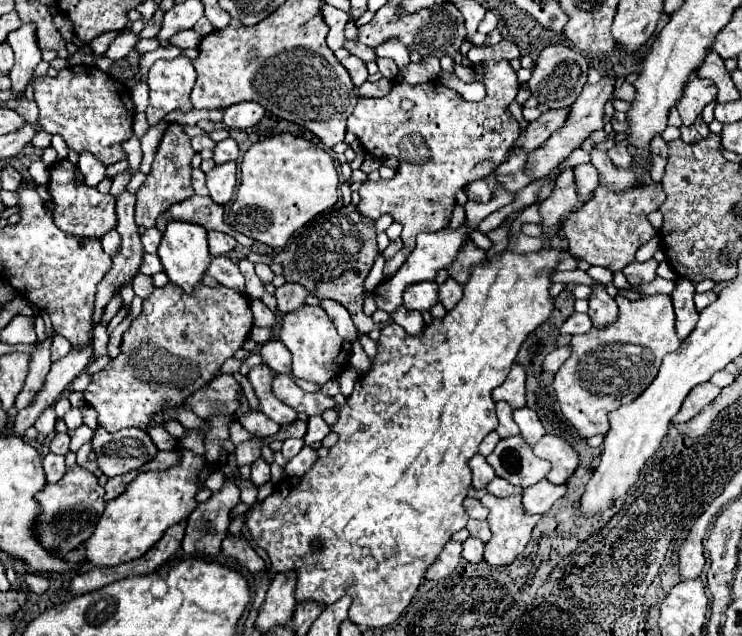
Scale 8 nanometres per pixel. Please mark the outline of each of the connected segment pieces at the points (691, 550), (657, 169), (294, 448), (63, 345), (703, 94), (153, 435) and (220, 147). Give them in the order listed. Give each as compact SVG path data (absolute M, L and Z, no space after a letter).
M714 507L712 511L704 511L702 517L692 525L686 541L680 547L680 575L682 579L692 579L692 577L700 577L702 569L704 569L704 535L708 529L710 519L718 513L718 507Z
M652 153L652 169L650 170L650 176L653 181L660 182L665 173L665 166L667 160L659 155Z
M286 439L282 447L282 455L286 457L286 461L290 461L294 455L300 453L302 447L304 447L304 439Z
M56 335L56 337L54 337L54 343L52 343L52 359L64 357L64 355L70 351L70 347L72 347L72 345L68 343L68 339Z
M694 77L688 87L686 87L686 93L682 97L682 101L676 105L680 117L682 117L682 123L684 125L692 125L696 121L696 117L702 113L702 109L716 101L716 85L708 79L700 79L700 77Z
M162 426L148 427L148 435L160 451L171 450L177 446L177 440Z
M228 137L214 147L214 161L216 163L226 163L226 161L236 161L238 159L238 143Z

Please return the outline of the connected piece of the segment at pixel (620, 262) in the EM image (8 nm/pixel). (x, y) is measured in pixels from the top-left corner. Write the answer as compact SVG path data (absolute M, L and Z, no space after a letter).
M662 183L640 185L632 191L624 191L624 195L612 195L604 191L604 187L598 187L594 197L564 221L564 237L568 239L570 253L590 265L602 265L612 271L624 269L634 261L634 253L654 237L656 231L646 217L650 211L656 211L664 199Z

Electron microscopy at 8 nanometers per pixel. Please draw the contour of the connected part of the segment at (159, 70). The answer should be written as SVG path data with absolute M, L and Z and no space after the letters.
M180 55L172 61L156 61L148 71L146 83L150 85L150 105L146 109L150 127L172 111L192 111L190 93L196 83L196 71L190 59Z

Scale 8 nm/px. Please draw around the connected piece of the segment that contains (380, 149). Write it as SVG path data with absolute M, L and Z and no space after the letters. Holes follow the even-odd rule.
M506 59L482 61L480 65L482 65L482 69L478 69L478 65L472 67L474 81L480 81L486 87L486 97L478 103L464 101L456 91L448 89L446 85L442 85L436 79L420 83L420 85L408 85L402 81L394 81L392 91L386 97L358 99L358 105L354 107L354 111L348 119L348 131L358 137L358 141L364 145L367 153L378 158L393 156L400 161L400 167L398 167L394 179L366 181L366 183L362 183L362 187L358 191L360 193L358 211L364 217L378 219L380 215L390 213L394 217L394 221L398 221L402 225L404 247L392 259L386 261L384 279L390 279L402 267L402 263L408 259L418 233L440 231L442 227L446 227L450 223L450 215L456 205L454 193L460 187L466 187L468 183L476 181L476 179L486 179L492 171L496 171L496 167L504 161L504 157L512 149L512 143L520 135L520 125L510 115L510 103L514 101L514 97L518 95L518 89L520 89L516 71L512 69L510 61L506 61ZM400 99L410 99L414 103L414 107L408 111L402 111Z

